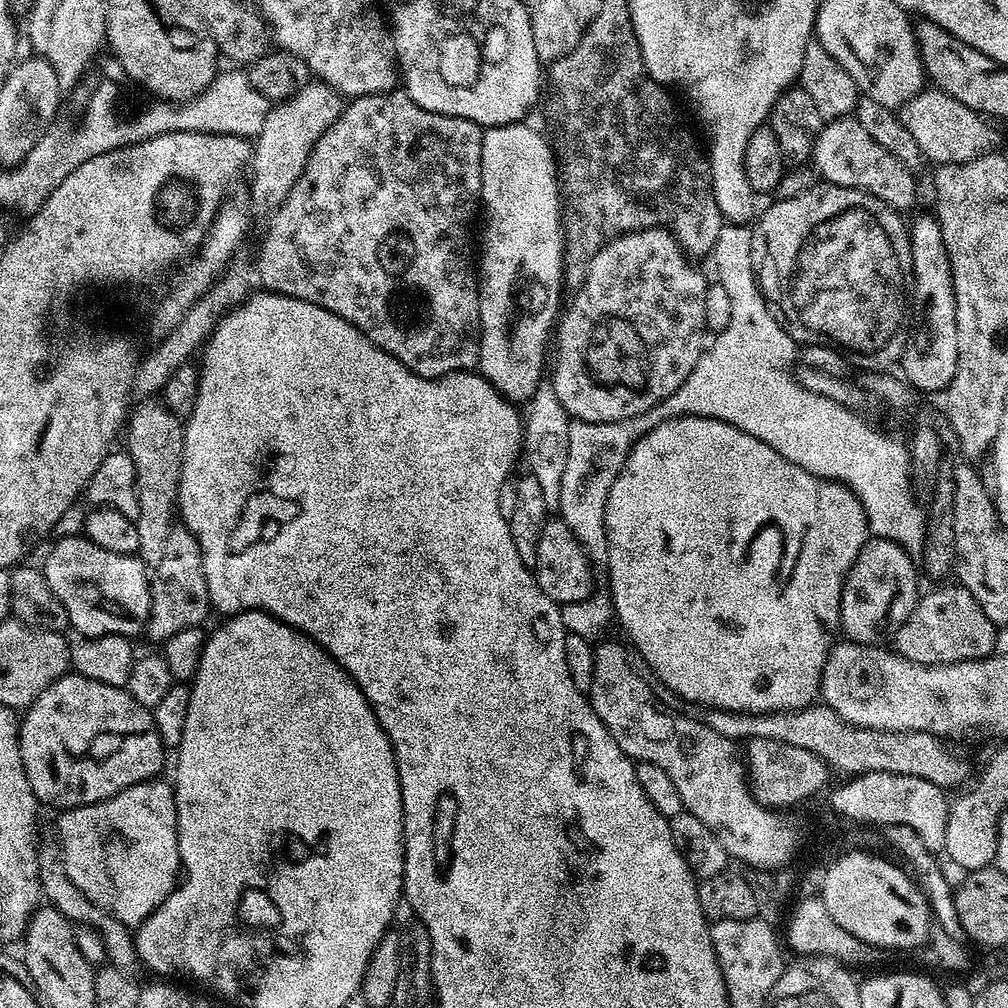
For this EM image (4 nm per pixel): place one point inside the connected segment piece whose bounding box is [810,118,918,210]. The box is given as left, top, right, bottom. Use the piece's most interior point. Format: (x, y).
(843, 154)

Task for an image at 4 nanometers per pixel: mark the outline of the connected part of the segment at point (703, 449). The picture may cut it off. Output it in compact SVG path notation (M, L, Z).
M682 416L679 418L669 418L654 426L645 436L641 436L636 441L636 445L630 450L628 461L618 474L610 494L606 498L606 514L604 515L604 525L606 526L606 538L608 539L608 558L606 569L608 568L608 588L612 598L612 610L615 619L620 620L624 627L624 632L628 635L627 643L648 663L648 668L660 679L659 683L668 688L681 701L689 700L692 704L704 704L705 709L720 708L723 711L742 712L750 715L770 715L773 712L794 712L806 708L820 696L820 675L824 672L824 663L828 660L828 654L834 647L832 635L837 635L840 627L840 595L844 590L844 580L848 577L848 571L854 566L860 551L870 539L870 529L868 526L868 516L864 513L864 508L856 493L846 484L837 482L832 478L821 478L813 472L792 464L782 454L778 454L766 442L754 438L754 434L746 434L729 424L723 424L721 420L710 420L706 416Z

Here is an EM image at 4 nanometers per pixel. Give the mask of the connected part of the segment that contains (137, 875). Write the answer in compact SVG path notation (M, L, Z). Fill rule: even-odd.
M149 778L142 781L141 784L132 784L128 788L123 788L118 795L111 796L108 800L100 800L97 804L84 804L80 808L70 808L61 811L59 816L60 848L58 847L58 855L60 861L64 863L64 873L68 875L70 882L74 882L74 886L78 886L78 890L82 890L82 894L86 894L86 898L92 904L97 904L99 908L105 908L107 912L117 916L123 924L129 926L143 924L152 915L153 910L158 906L162 906L162 902L166 902L168 895L177 888L182 865L180 862L180 851L178 850L178 830L176 829L176 793L169 781L167 784L164 778Z

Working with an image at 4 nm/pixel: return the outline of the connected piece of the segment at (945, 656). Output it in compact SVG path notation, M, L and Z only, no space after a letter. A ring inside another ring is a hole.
M953 584L921 595L910 618L906 618L906 622L902 622L902 626L894 634L894 650L902 658L919 664L953 664L963 660L981 660L984 656L993 655L995 648L992 647L996 644L996 632L997 625L992 624L990 618L986 618L981 607L974 602L973 595L959 584Z

